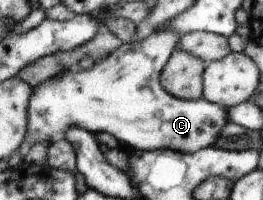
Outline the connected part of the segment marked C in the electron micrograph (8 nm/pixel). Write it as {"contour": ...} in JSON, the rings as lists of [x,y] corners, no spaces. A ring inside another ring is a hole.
{"contour":[[[173,30],[153,32],[144,40],[120,45],[90,68],[76,65],[32,87],[27,109],[26,137],[16,152],[24,157],[35,143],[48,147],[53,142],[62,140],[68,128],[84,129],[92,135],[106,133],[120,145],[138,152],[171,150],[192,154],[212,146],[222,127],[229,123],[228,109],[205,101],[202,97],[196,100],[173,97],[160,85],[160,74],[178,44],[178,39],[180,35],[174,34]]]}

